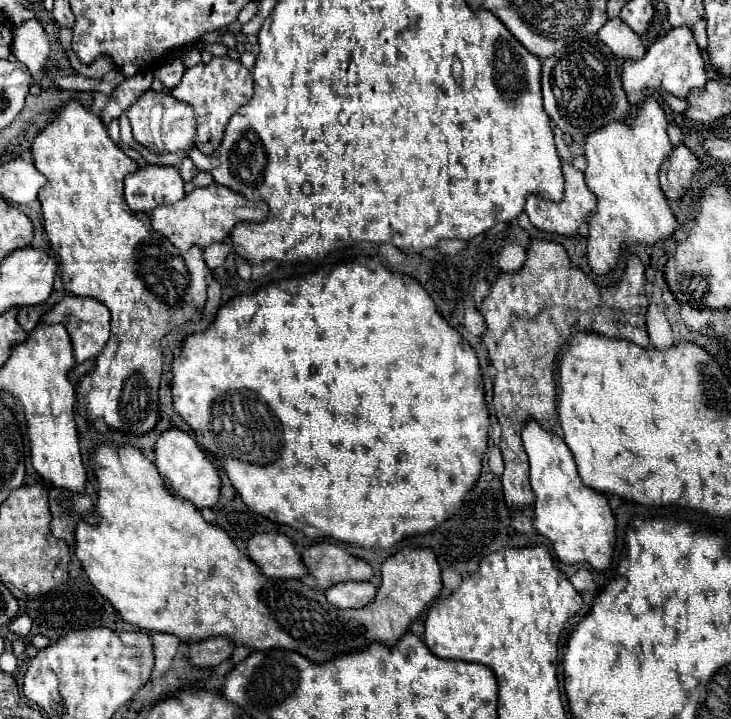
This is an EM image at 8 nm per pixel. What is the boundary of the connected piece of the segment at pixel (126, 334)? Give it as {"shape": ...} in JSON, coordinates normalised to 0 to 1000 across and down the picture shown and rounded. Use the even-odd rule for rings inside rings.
{"shape":[[[97,138],[92,143],[86,143],[78,154],[75,154],[75,163],[67,168],[67,174],[51,185],[51,191],[45,193],[45,202],[42,202],[42,213],[45,213],[45,224],[48,224],[48,232],[51,238],[56,238],[62,246],[64,246],[64,255],[62,260],[56,260],[53,266],[53,280],[56,280],[56,293],[59,293],[59,305],[62,305],[62,321],[67,327],[67,335],[70,335],[70,346],[78,352],[81,357],[81,374],[83,374],[83,388],[86,388],[86,396],[94,408],[103,408],[103,410],[111,410],[111,413],[130,413],[135,419],[141,419],[141,424],[152,433],[152,469],[146,474],[146,480],[141,483],[141,488],[133,494],[130,499],[130,513],[119,522],[114,522],[114,527],[108,530],[103,547],[105,547],[105,569],[108,574],[114,574],[116,580],[141,580],[144,588],[155,597],[163,597],[163,599],[174,599],[174,602],[201,602],[212,594],[215,588],[215,563],[218,563],[218,555],[215,555],[215,544],[218,544],[218,527],[220,527],[220,519],[223,519],[223,491],[218,488],[220,480],[218,474],[234,463],[239,455],[256,449],[264,444],[267,438],[267,430],[269,427],[278,427],[280,424],[280,402],[286,396],[286,391],[291,388],[291,380],[289,374],[283,371],[283,366],[278,363],[278,346],[264,341],[259,349],[245,349],[239,346],[239,341],[234,335],[228,335],[228,330],[212,324],[209,330],[209,316],[207,316],[207,307],[201,302],[201,296],[185,296],[176,291],[176,285],[171,282],[168,277],[168,249],[174,241],[182,241],[187,235],[187,227],[168,213],[166,204],[160,204],[160,199],[152,196],[149,185],[146,185],[146,177],[144,171],[138,168],[135,160],[130,160],[124,152],[114,149],[114,143]]]}

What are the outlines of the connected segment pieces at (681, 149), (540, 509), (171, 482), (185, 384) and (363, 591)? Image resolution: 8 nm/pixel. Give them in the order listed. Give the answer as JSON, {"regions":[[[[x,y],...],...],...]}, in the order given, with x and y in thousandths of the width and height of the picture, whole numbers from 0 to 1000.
{"regions":[[[[937,202],[921,204],[918,216],[907,224],[902,235],[902,252],[907,268],[915,277],[929,277],[945,260],[945,249],[953,241],[953,235],[956,224]]],[[[724,583],[713,605],[724,633],[726,680],[732,686],[729,733],[756,755],[756,766],[770,783],[803,783],[808,791],[828,794],[841,755],[841,719],[830,691],[795,672],[784,633],[762,602],[746,599],[732,583]]],[[[248,597],[223,599],[212,616],[212,647],[234,688],[261,697],[269,708],[291,705],[297,700],[300,677],[302,677],[300,658],[294,647],[280,636],[280,630],[269,622],[267,611],[259,602]]],[[[488,357],[458,369],[450,380],[434,377],[395,385],[369,392],[343,408],[331,405],[316,416],[305,414],[294,446],[280,460],[253,469],[245,494],[237,499],[234,516],[239,572],[267,599],[275,622],[300,638],[332,700],[346,713],[412,739],[423,750],[453,747],[451,755],[461,750],[499,764],[532,764],[551,747],[592,739],[606,722],[625,713],[636,686],[650,675],[658,658],[669,577],[653,494],[631,463],[598,435],[592,416],[576,394],[560,382],[532,377],[518,357]]],[[[464,811],[445,822],[445,830],[453,841],[464,847],[488,847],[510,836],[516,816],[510,811]]]]}

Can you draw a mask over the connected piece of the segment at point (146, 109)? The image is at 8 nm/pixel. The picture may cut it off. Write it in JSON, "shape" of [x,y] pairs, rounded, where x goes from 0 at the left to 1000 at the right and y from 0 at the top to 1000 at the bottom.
{"shape":[[[198,127],[176,152],[174,163],[179,168],[182,193],[209,213],[242,213],[259,210],[267,204],[269,188],[269,163],[261,146],[253,140],[242,140],[231,127]]]}

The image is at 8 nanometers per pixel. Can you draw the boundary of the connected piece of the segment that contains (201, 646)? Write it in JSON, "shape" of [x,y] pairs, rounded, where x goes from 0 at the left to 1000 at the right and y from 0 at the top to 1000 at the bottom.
{"shape":[[[286,886],[259,900],[259,919],[269,928],[294,928],[311,919],[321,900],[313,886]]]}

